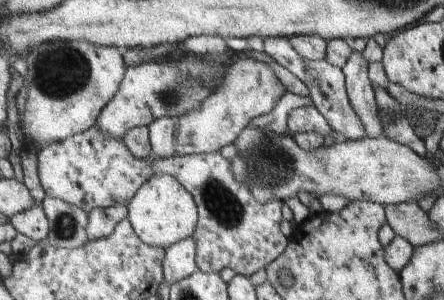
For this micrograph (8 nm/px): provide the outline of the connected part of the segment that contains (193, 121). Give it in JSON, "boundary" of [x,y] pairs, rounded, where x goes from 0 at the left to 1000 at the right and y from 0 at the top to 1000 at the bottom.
{"boundary":[[[559,190],[554,200],[529,197],[509,230],[505,273],[455,343],[446,367],[428,370],[410,387],[363,393],[340,410],[338,467],[349,523],[392,527],[430,513],[477,513],[498,490],[520,483],[550,430],[565,417],[581,390],[610,377],[628,333],[649,307],[644,287],[628,263],[619,227],[599,203]]]}

